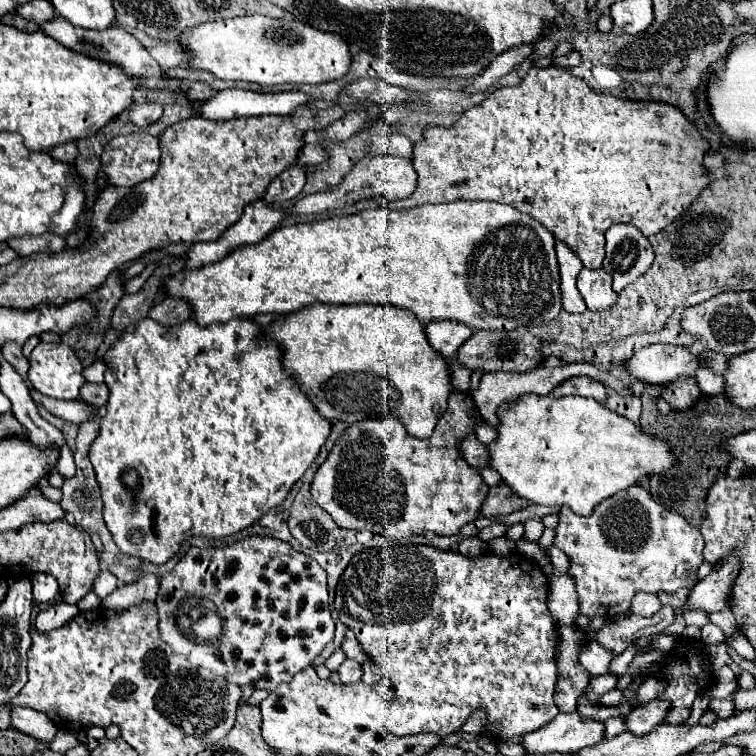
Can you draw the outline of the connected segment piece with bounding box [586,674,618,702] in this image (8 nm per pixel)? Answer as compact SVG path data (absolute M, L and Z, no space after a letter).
M616 674L594 676L594 678L590 680L590 686L588 686L588 690L586 690L586 696L588 696L588 700L590 700L590 702L594 702L594 700L596 700L596 696L600 696L602 692L612 690L616 684L618 684L618 676L616 676Z

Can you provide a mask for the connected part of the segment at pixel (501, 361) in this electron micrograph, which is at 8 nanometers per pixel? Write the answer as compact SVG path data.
M518 328L512 332L474 332L472 338L468 338L464 346L460 346L456 358L470 370L482 368L486 372L528 372L536 368L544 356L540 352L540 338L532 336L526 328Z

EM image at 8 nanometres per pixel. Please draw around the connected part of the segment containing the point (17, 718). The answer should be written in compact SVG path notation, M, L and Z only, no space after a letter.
M14 708L12 728L48 743L53 740L58 731L58 727L54 726L54 722L46 714L36 712L32 708Z

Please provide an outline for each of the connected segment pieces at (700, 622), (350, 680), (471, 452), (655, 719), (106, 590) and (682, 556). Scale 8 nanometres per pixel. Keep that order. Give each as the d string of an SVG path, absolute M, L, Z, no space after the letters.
M688 612L688 614L684 614L684 620L688 626L698 626L698 628L708 624L708 616L702 612Z
M346 658L346 660L340 664L338 674L340 674L340 680L342 680L344 684L354 684L354 682L360 682L360 678L362 678L362 668L360 668L358 662Z
M468 436L460 442L460 454L472 468L480 468L488 464L488 450L484 444L476 440L476 436Z
M652 700L648 704L640 704L636 706L628 716L628 730L632 734L644 736L650 730L654 730L656 726L664 724L664 718L670 714L672 704L668 700Z
M102 570L100 576L96 578L96 584L94 584L94 592L98 594L98 598L106 598L106 596L112 594L116 588L118 588L116 576L110 574L108 570Z
M640 484L636 486L630 486L628 490L620 490L620 494L614 494L612 498L606 498L604 502L600 502L600 506L596 506L596 510L590 514L590 516L580 516L580 514L572 514L572 510L568 510L568 506L562 506L560 510L560 522L556 526L556 538L554 538L554 546L560 548L568 558L570 558L570 576L576 580L576 590L578 590L578 596L580 596L580 612L588 618L594 618L594 616L608 616L608 618L614 618L614 616L620 616L620 614L626 614L630 612L630 604L632 604L632 598L638 594L638 592L652 592L652 594L658 594L658 592L678 592L680 588L692 588L694 580L692 576L696 574L698 566L704 562L702 558L702 548L704 548L704 538L700 534L698 528L694 528L686 518L682 518L680 514L676 512L670 512L670 510L664 510L664 506L656 504L650 496L650 492L646 488L642 488Z

